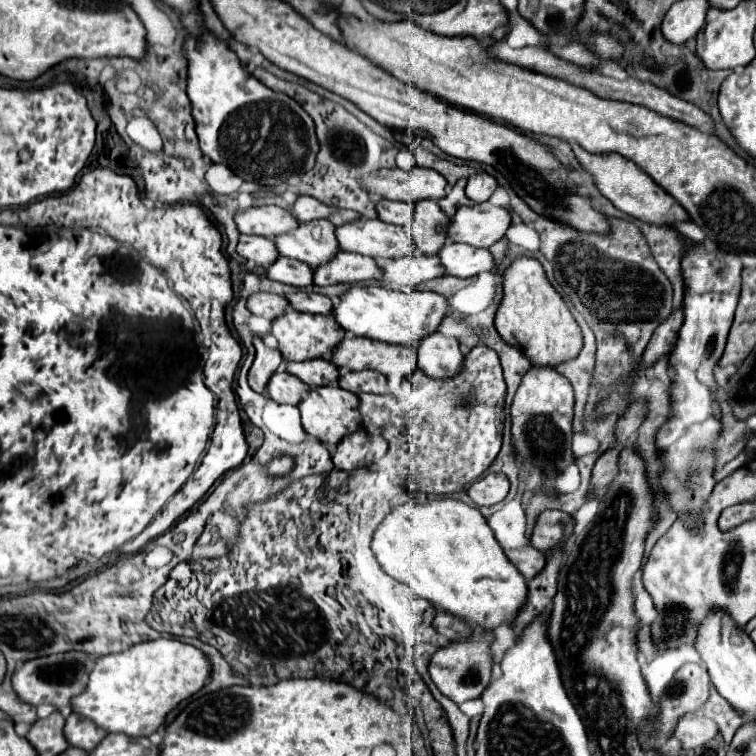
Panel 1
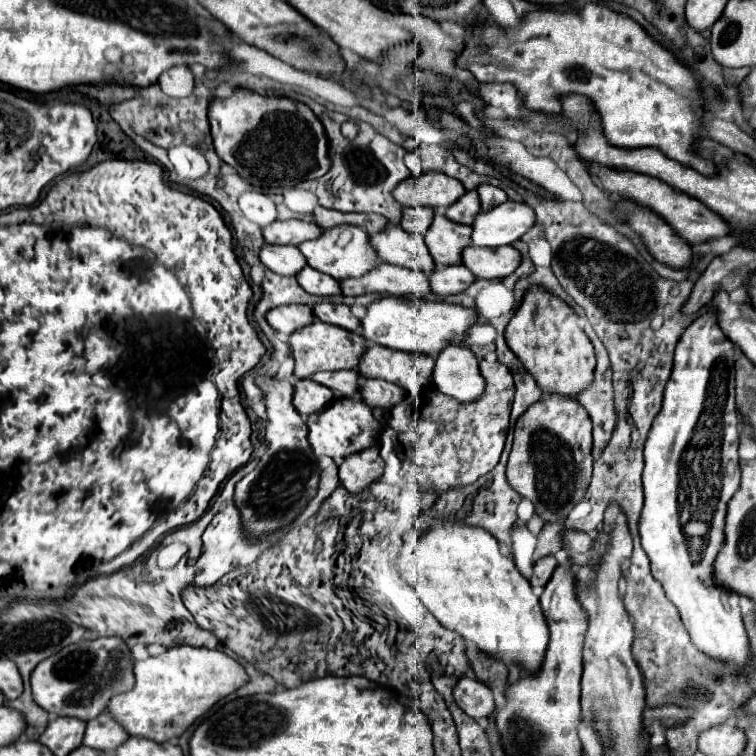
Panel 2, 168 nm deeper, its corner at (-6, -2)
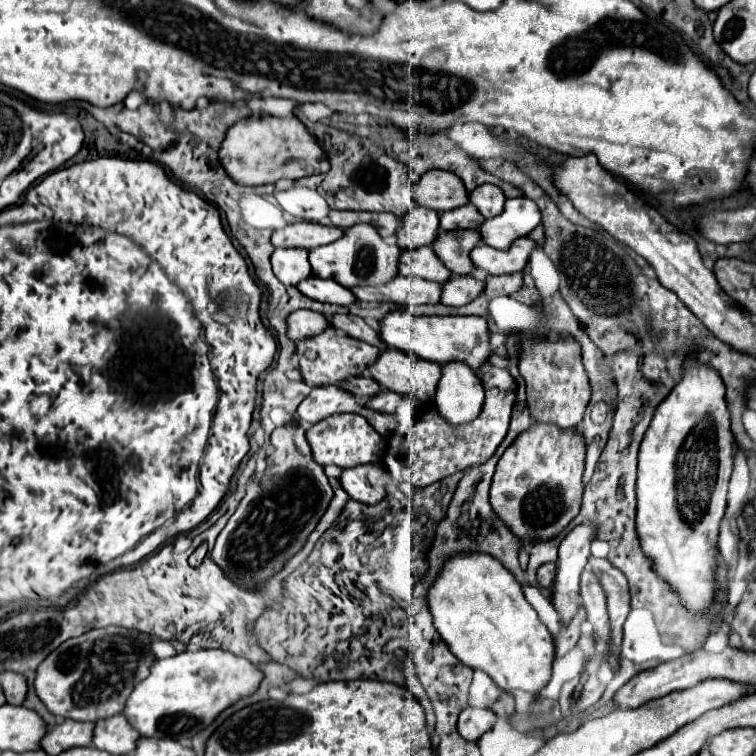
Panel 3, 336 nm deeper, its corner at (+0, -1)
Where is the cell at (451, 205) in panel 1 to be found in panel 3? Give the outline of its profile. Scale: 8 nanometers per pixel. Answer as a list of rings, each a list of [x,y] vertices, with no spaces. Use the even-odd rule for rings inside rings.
[[[472,203],[440,213],[440,229],[442,231],[456,231],[456,229],[478,229],[484,223],[484,217],[476,211]]]

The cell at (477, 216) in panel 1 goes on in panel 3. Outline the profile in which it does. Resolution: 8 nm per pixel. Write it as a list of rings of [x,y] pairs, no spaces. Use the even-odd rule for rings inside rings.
[[[528,197],[508,199],[504,213],[482,223],[480,233],[486,245],[506,251],[512,241],[526,237],[534,227],[540,225],[540,209]]]

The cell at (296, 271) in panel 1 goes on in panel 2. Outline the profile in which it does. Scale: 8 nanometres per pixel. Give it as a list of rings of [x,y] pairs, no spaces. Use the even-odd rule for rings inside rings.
[[[304,266],[298,274],[296,274],[298,284],[308,292],[308,294],[316,294],[316,296],[332,296],[332,294],[340,294],[338,288],[338,280],[334,280],[332,276],[326,276],[310,266]]]

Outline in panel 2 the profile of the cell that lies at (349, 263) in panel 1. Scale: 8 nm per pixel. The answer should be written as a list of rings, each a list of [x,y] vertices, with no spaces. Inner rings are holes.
[[[382,262],[370,272],[366,272],[364,276],[340,280],[340,290],[344,296],[360,296],[360,294],[376,292],[376,294],[390,294],[390,296],[412,294],[422,298],[430,292],[430,286],[426,274]]]

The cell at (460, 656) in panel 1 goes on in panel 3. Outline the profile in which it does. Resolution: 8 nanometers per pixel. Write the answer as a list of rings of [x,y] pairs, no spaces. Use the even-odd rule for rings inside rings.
[[[466,707],[458,719],[458,733],[466,741],[476,743],[480,739],[480,735],[484,735],[486,731],[490,731],[494,727],[494,723],[496,723],[496,715],[492,711]]]

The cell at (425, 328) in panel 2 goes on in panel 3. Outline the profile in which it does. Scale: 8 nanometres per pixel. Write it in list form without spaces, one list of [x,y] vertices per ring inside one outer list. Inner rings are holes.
[[[392,311],[386,315],[386,319],[382,319],[380,327],[380,337],[388,347],[404,349],[420,359],[440,365],[460,361],[472,371],[478,371],[492,355],[488,321],[484,317],[412,317],[404,311]]]

